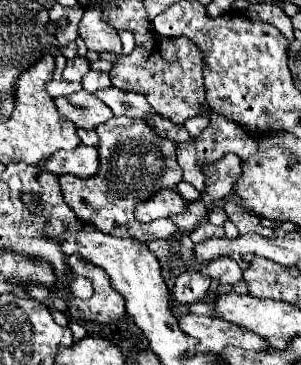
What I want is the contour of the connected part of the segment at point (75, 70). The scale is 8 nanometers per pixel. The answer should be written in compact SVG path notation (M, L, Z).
M76 55L74 59L66 61L66 67L64 67L64 81L82 81L82 77L90 71L90 61L86 57L80 57Z

